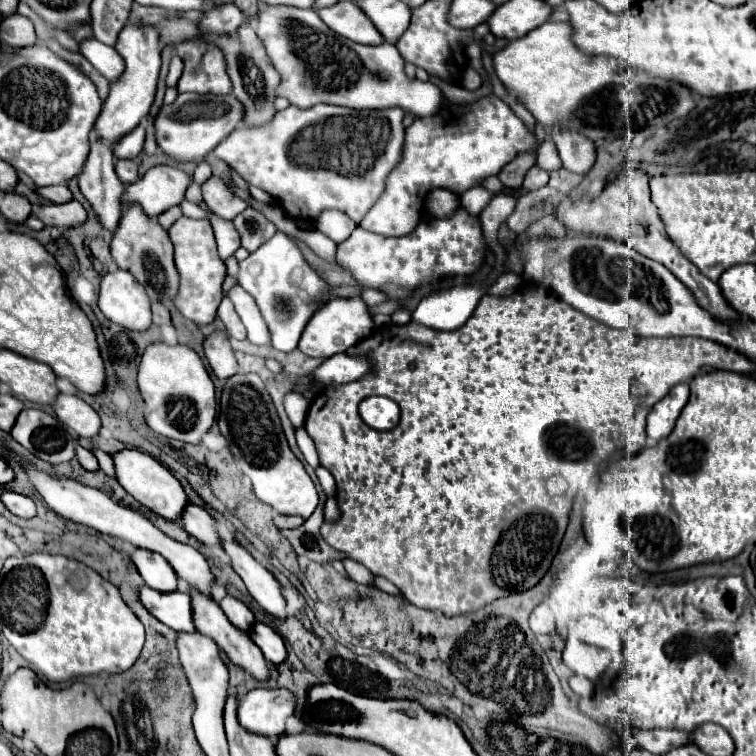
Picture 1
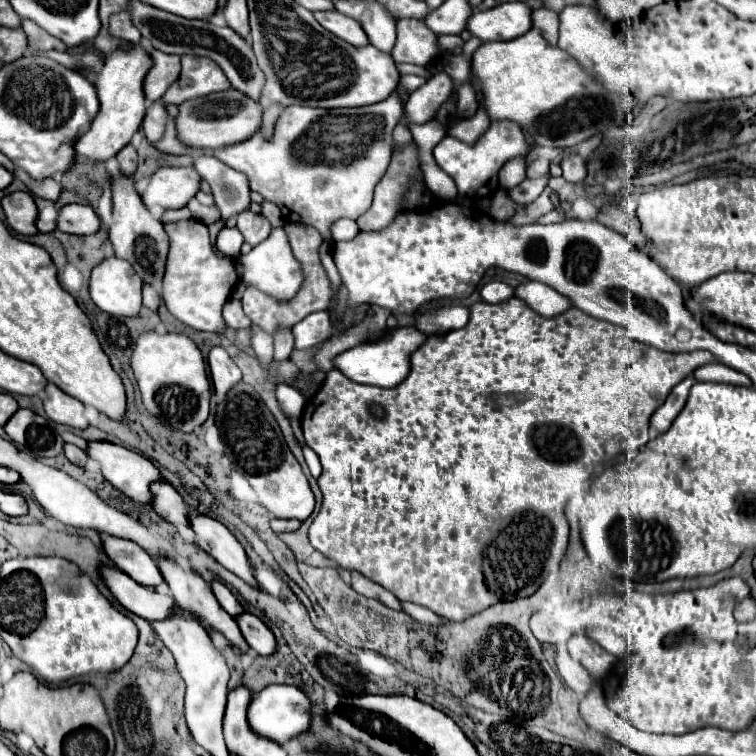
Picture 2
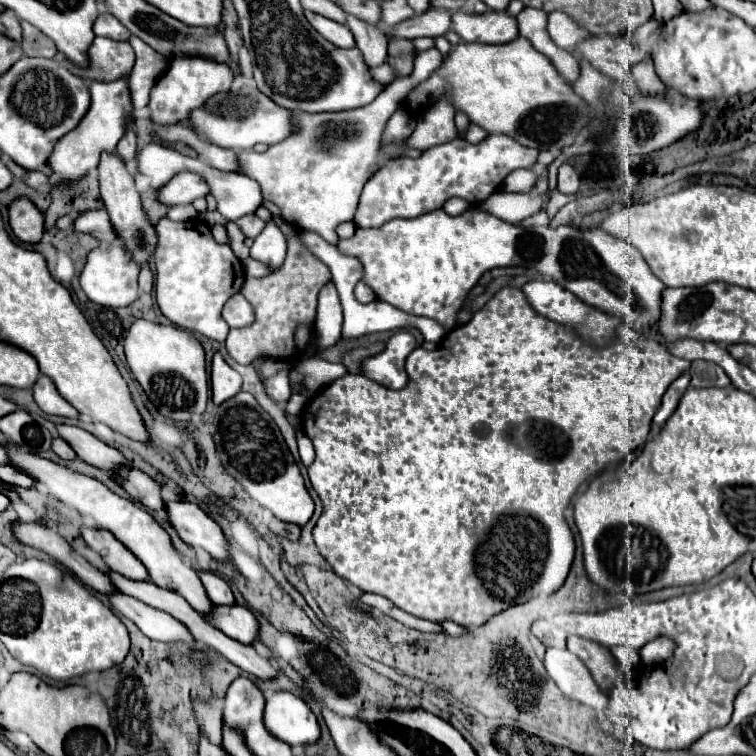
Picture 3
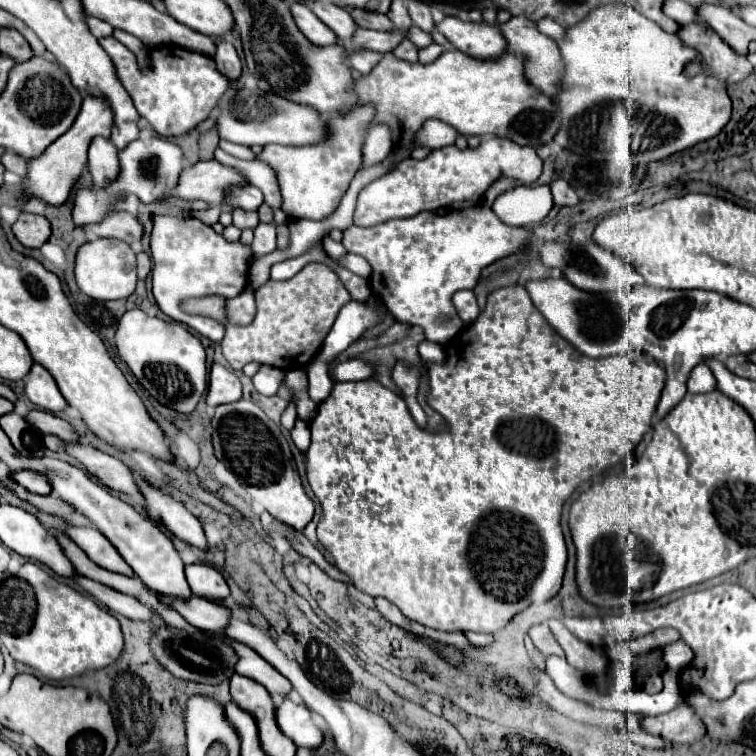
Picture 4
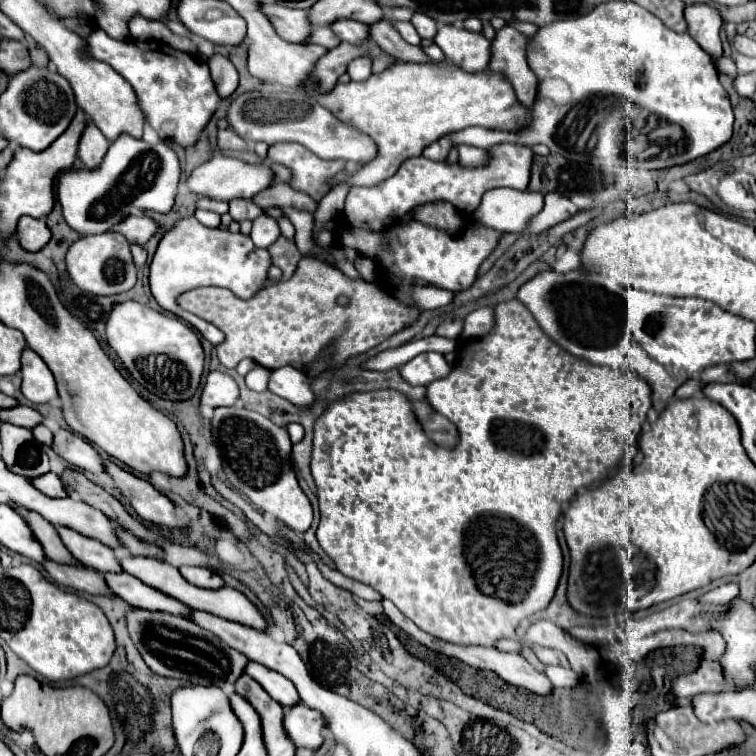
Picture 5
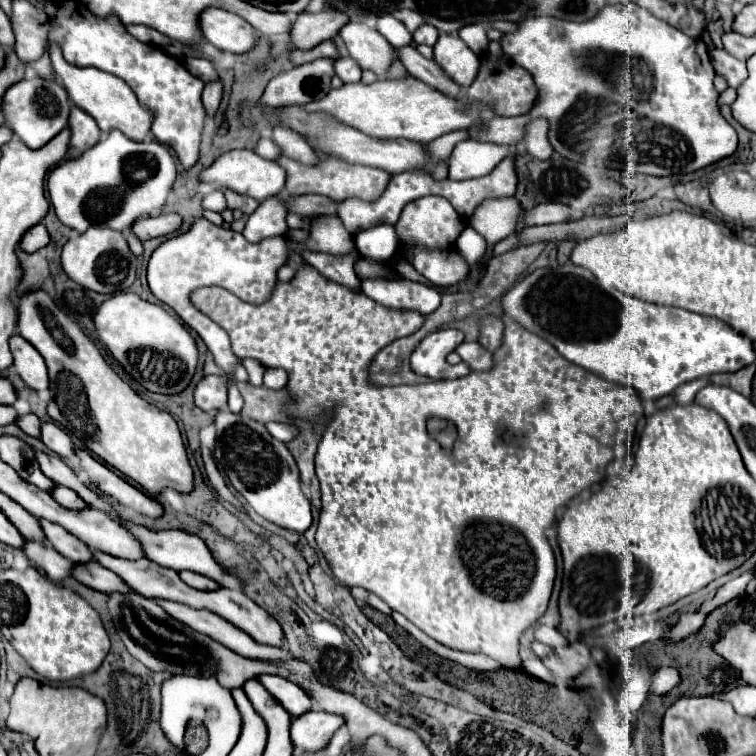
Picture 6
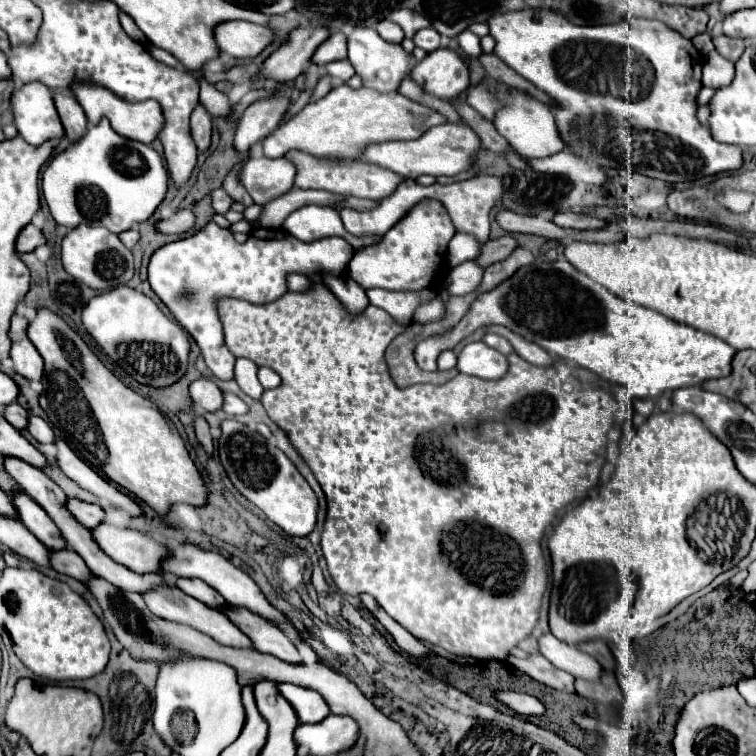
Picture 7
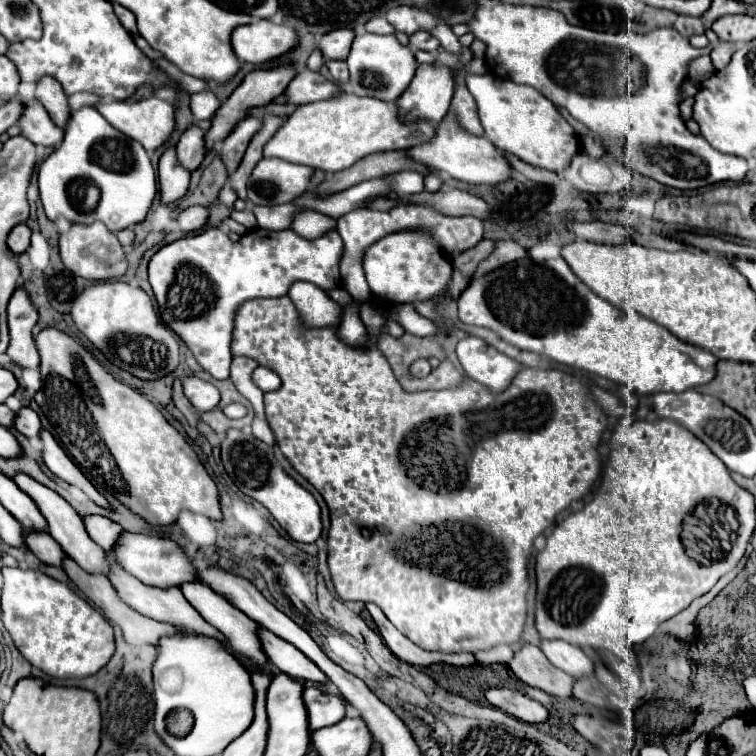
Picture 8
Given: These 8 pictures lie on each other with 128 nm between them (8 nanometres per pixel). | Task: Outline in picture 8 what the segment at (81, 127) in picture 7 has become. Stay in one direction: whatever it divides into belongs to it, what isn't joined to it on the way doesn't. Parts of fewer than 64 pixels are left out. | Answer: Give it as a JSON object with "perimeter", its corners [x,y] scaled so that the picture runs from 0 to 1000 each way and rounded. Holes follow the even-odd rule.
{"perimeter":[[[56,103],[48,114],[45,130],[58,138],[58,143],[63,146],[63,151],[74,167],[79,167],[79,169],[87,167],[87,161],[93,159],[95,143],[90,138],[90,127],[82,122],[82,114],[74,106]]]}

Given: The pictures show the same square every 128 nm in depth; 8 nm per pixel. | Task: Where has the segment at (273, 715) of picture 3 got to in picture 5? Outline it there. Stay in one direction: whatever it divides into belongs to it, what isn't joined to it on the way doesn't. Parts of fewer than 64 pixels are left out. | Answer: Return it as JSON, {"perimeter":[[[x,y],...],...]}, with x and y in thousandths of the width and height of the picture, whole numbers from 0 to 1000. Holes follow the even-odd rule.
{"perimeter":[[[392,931],[386,937],[378,937],[376,966],[392,987],[421,992],[429,981],[426,963],[429,963],[426,944],[407,937],[405,931]]]}

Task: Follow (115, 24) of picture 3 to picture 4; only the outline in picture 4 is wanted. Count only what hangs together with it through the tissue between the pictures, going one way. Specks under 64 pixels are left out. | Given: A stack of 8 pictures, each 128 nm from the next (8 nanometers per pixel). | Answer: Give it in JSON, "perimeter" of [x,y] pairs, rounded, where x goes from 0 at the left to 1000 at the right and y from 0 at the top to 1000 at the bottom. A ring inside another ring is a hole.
{"perimeter":[[[116,24],[116,37],[119,42],[127,48],[127,50],[138,50],[138,48],[146,48],[151,42],[151,34],[148,32],[140,32],[138,26],[127,26],[127,24]]]}

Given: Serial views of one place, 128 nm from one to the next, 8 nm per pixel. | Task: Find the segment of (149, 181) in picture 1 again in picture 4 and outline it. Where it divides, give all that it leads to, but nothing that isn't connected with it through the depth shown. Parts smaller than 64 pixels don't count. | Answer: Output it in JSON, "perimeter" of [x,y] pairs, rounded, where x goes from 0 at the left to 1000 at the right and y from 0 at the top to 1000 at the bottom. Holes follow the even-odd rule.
{"perimeter":[[[288,212],[262,214],[238,230],[230,257],[241,265],[270,265],[278,272],[291,272],[299,246],[320,243],[323,235],[315,225],[291,217]]]}

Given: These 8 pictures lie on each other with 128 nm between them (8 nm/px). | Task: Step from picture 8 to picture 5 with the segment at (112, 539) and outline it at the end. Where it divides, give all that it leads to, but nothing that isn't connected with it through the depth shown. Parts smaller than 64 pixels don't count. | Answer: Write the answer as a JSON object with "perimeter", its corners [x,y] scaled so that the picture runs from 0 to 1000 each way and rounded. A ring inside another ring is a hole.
{"perimeter":[[[63,624],[61,630],[45,630],[40,638],[42,638],[45,646],[50,646],[56,653],[61,653],[66,659],[85,659],[85,656],[90,656],[85,651],[85,646],[82,646],[79,630],[71,627],[71,624]]]}

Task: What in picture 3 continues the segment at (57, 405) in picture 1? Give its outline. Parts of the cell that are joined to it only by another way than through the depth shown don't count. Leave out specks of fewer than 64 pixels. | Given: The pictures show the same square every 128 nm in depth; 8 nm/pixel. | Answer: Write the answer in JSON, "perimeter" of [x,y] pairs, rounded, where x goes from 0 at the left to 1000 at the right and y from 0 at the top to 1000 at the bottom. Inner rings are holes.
{"perimeter":[[[53,497],[42,516],[45,516],[45,529],[56,545],[82,553],[103,553],[103,542],[79,524],[79,519],[71,513],[71,505],[63,497]]]}

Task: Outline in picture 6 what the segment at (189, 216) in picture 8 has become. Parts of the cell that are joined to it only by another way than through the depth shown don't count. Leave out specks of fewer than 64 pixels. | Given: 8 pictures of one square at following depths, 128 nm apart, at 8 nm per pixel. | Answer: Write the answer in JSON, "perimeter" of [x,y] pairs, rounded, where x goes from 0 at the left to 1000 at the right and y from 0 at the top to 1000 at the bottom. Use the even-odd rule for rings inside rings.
{"perimeter":[[[214,283],[206,288],[185,288],[175,296],[172,304],[190,320],[198,315],[228,310],[230,304],[238,302],[238,296],[241,296],[241,288],[235,283]]]}

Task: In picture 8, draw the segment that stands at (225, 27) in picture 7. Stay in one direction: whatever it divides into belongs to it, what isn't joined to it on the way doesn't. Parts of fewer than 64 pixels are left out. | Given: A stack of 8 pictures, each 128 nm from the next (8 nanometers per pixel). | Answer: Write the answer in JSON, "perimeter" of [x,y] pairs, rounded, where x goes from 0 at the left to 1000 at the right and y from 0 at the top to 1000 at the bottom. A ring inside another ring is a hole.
{"perimeter":[[[339,26],[325,34],[315,34],[304,48],[307,66],[317,82],[352,85],[394,58],[392,42],[378,32],[360,26]]]}

